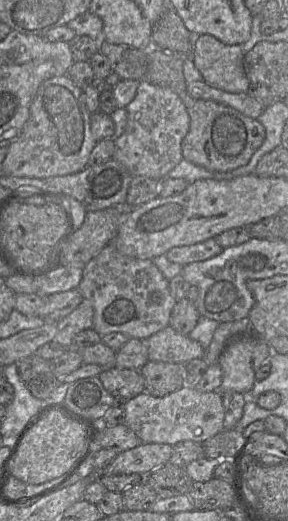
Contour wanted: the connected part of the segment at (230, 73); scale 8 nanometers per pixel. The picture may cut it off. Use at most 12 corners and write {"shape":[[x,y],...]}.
{"shape":[[194,37],[193,62],[208,84],[245,93],[241,45]]}

